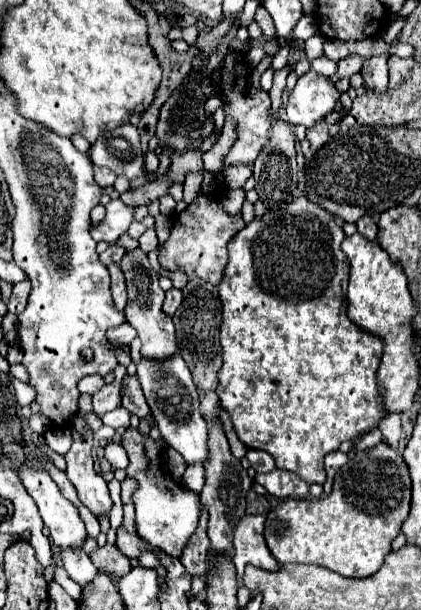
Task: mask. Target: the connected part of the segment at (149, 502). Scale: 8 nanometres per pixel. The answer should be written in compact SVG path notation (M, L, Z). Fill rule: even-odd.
M130 426L122 434L122 448L128 452L128 460L130 460L126 468L126 476L138 482L138 488L132 494L132 500L136 506L138 536L150 546L162 550L164 554L178 558L200 520L202 504L200 504L198 492L186 488L182 482L170 476L170 470L164 462L166 442L162 442L162 438L152 440L150 436L142 434L138 428Z

